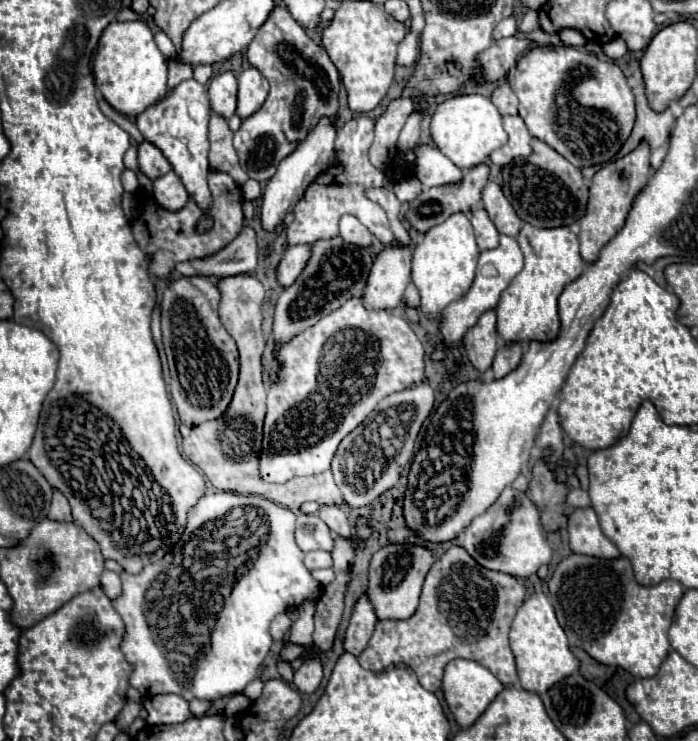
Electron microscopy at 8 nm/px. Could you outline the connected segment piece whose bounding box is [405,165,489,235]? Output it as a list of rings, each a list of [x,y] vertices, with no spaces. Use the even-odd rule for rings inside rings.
[[[477,165],[477,167],[473,167],[473,169],[467,171],[467,175],[463,177],[463,181],[459,185],[443,185],[443,187],[433,187],[433,189],[423,191],[415,201],[409,203],[409,209],[405,211],[405,219],[409,221],[409,225],[417,233],[423,235],[431,227],[443,223],[453,213],[469,211],[473,205],[477,205],[481,201],[481,191],[483,191],[483,187],[487,183],[487,175],[489,175],[489,167],[487,165]]]

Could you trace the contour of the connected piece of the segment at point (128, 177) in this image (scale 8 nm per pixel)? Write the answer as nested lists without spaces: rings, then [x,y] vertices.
[[[125,169],[125,171],[123,171],[123,187],[125,187],[125,191],[129,191],[129,193],[133,193],[133,191],[139,189],[137,173],[135,173],[135,171],[131,171],[131,169]]]

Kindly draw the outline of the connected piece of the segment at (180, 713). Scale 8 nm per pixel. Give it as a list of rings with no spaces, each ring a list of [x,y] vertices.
[[[155,695],[145,701],[149,713],[149,725],[167,725],[167,723],[185,723],[193,717],[189,703],[179,695]]]

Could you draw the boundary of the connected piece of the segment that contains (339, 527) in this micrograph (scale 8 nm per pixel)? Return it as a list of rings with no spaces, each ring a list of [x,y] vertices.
[[[323,505],[321,509],[319,509],[319,517],[327,523],[327,527],[331,529],[331,531],[335,531],[337,535],[341,535],[341,537],[351,537],[351,523],[349,523],[349,519],[347,519],[347,515],[345,515],[345,511],[341,509],[341,507],[327,507],[327,505]]]

